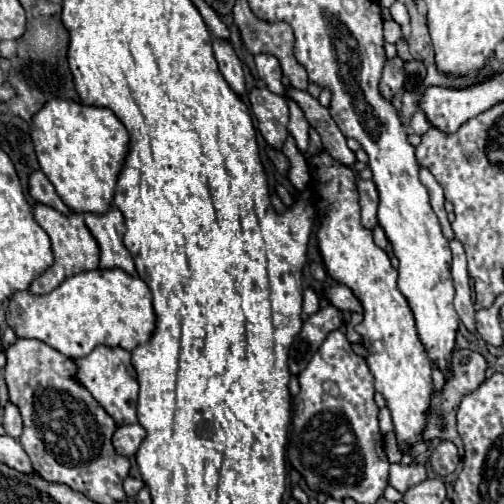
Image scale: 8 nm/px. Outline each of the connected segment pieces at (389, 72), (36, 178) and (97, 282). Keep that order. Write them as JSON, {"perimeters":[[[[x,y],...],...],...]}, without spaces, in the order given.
{"perimeters":[[[[400,56],[386,60],[384,64],[384,72],[382,72],[382,84],[380,84],[380,92],[386,100],[390,100],[404,84],[404,60]]],[[[36,170],[32,176],[30,176],[30,196],[40,202],[40,204],[46,204],[46,206],[52,206],[54,210],[62,212],[64,216],[70,216],[72,212],[66,208],[66,204],[62,202],[62,198],[58,198],[54,186],[50,184],[50,180],[40,172]]],[[[118,268],[76,274],[64,280],[56,290],[52,290],[46,296],[34,296],[30,292],[16,292],[10,300],[6,320],[18,338],[38,338],[40,342],[54,346],[54,350],[62,352],[68,358],[84,358],[100,344],[108,348],[120,346],[130,352],[138,344],[148,342],[156,330],[156,314],[152,308],[150,288],[146,286],[144,280],[134,278]]]]}

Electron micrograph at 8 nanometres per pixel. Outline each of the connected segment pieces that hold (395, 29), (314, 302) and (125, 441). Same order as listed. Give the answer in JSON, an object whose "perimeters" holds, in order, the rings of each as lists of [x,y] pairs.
{"perimeters":[[[[384,20],[384,40],[396,44],[400,40],[400,26],[394,20]]],[[[306,288],[304,290],[304,304],[302,304],[302,318],[304,320],[308,320],[312,314],[318,312],[318,308],[320,308],[318,302],[320,302],[318,294],[312,288]]],[[[128,424],[128,426],[118,426],[112,442],[118,454],[130,458],[138,452],[144,438],[146,438],[146,430],[140,424]]]]}

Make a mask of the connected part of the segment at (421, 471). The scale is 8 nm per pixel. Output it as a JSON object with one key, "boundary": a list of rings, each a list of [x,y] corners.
{"boundary":[[[390,464],[390,476],[392,476],[392,486],[400,492],[406,492],[408,488],[426,480],[428,472],[424,464],[410,464],[410,466]]]}

